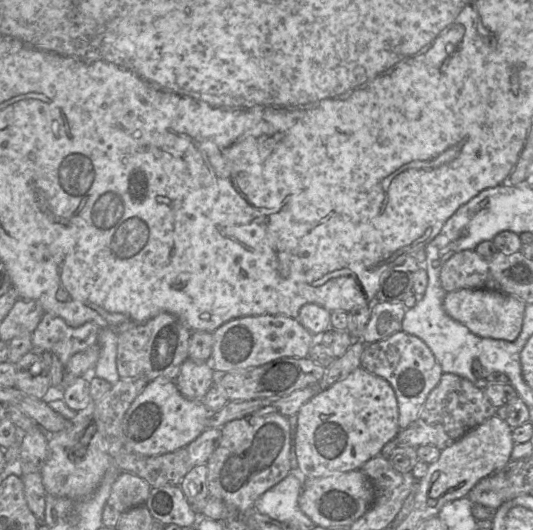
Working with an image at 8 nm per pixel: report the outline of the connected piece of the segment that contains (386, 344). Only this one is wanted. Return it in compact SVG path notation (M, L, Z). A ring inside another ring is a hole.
M403 330L386 339L367 344L361 356L361 367L384 378L393 388L399 410L401 430L413 423L430 392L438 385L443 374L435 356L423 340Z

